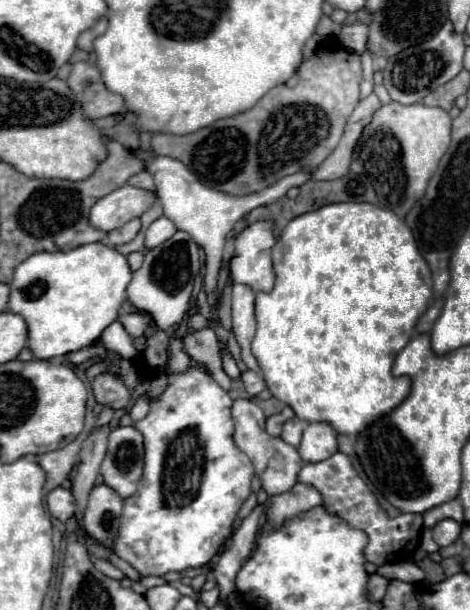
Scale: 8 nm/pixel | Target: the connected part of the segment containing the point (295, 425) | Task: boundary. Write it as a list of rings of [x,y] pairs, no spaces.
[[[294,417],[290,419],[288,423],[284,423],[284,431],[282,431],[282,439],[292,445],[292,447],[298,447],[300,441],[302,441],[302,433],[304,433],[304,427],[306,427],[306,421]]]

